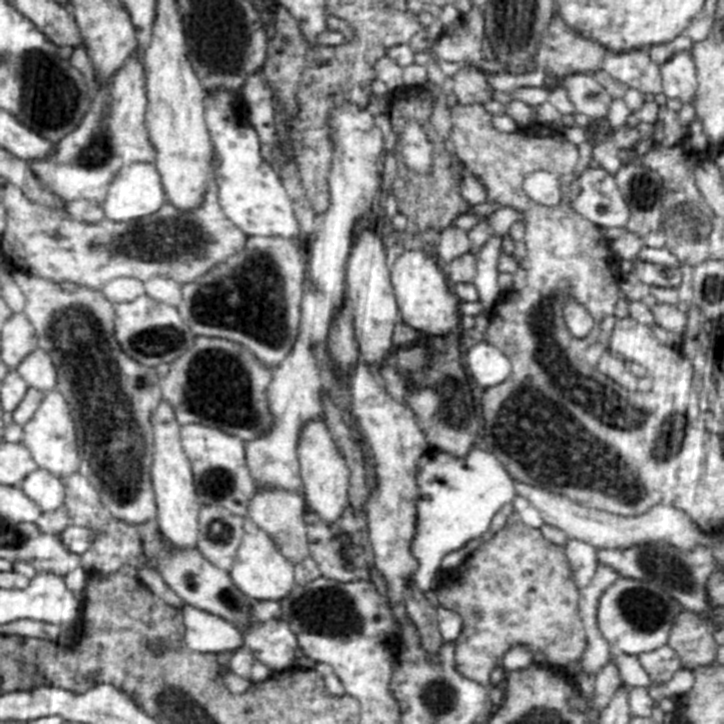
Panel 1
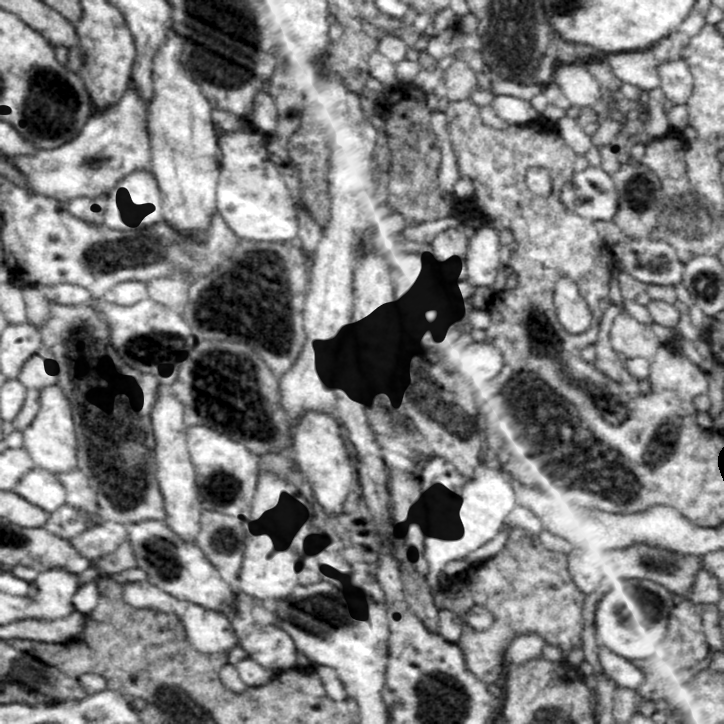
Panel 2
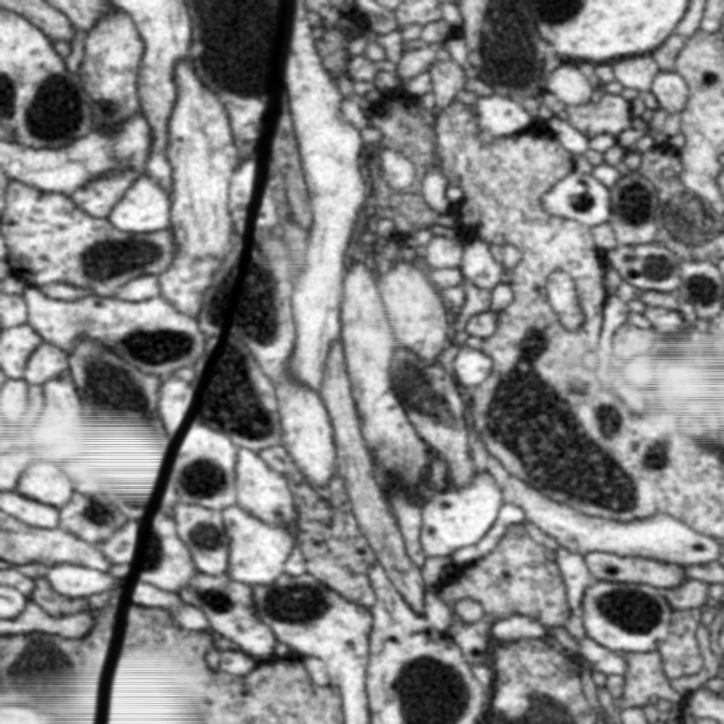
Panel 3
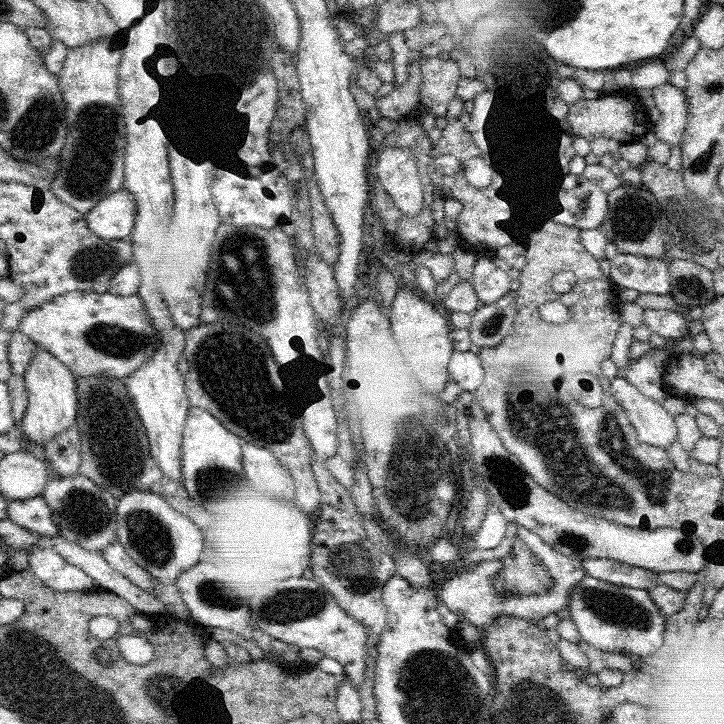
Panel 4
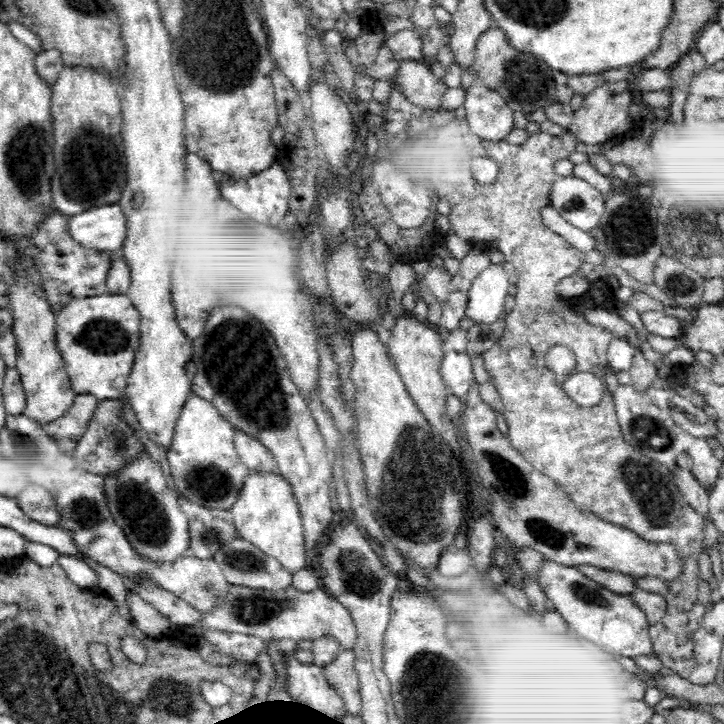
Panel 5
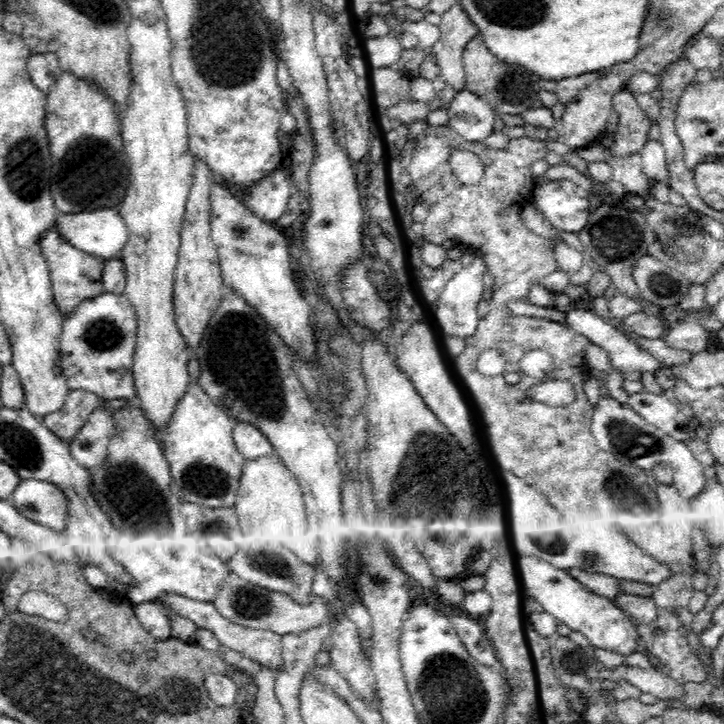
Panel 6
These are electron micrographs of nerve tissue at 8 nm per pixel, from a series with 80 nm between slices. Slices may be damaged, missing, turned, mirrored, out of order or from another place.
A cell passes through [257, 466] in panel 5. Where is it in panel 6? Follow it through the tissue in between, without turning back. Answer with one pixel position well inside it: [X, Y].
[252, 443]

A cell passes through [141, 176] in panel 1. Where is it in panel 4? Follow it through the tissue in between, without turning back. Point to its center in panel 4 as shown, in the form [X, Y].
[114, 219]

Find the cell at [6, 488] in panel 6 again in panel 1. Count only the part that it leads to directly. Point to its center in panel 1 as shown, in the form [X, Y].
[47, 490]

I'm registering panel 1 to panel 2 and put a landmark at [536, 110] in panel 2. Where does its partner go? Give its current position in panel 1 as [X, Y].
[539, 115]

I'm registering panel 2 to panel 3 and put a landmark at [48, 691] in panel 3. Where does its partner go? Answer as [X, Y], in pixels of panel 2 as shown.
[35, 692]

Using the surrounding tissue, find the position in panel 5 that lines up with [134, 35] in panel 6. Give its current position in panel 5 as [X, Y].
[132, 36]

